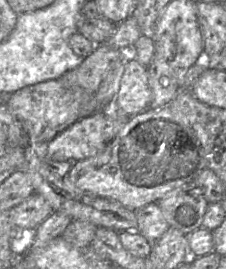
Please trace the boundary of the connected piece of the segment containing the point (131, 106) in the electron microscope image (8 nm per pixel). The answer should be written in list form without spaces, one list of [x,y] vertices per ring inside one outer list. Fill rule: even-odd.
[[[132,56],[126,62],[115,98],[116,116],[133,116],[150,108],[152,101],[147,68]]]

